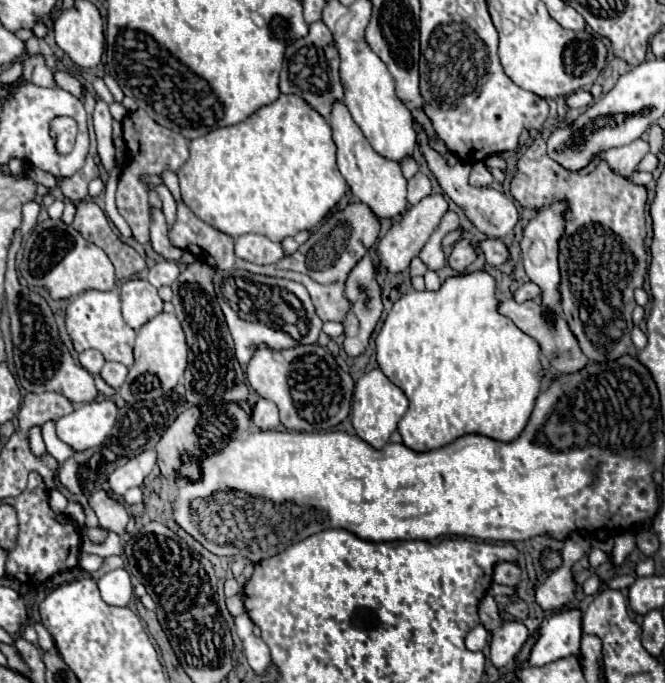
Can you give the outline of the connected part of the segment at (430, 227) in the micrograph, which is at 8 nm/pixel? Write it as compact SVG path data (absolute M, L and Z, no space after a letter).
M430 194L426 198L422 198L418 204L414 204L400 222L396 222L388 234L380 240L378 246L378 256L380 256L380 264L382 268L390 270L390 272L402 272L410 266L412 258L416 258L422 250L422 246L428 242L428 238L432 236L432 232L440 226L442 216L448 212L448 202L444 198L444 194Z

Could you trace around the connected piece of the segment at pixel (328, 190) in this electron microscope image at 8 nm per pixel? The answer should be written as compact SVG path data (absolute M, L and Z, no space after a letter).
M286 94L234 126L216 128L192 140L190 158L176 176L184 204L206 224L234 238L242 234L262 234L272 242L282 242L300 230L318 226L346 192L346 182L336 164L336 144L330 126L318 112L306 108L304 100Z

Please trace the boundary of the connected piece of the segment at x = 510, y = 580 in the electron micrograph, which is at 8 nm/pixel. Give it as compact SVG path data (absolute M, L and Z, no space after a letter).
M498 562L494 566L494 576L492 580L496 584L504 584L504 586L516 586L522 578L522 570L516 562Z

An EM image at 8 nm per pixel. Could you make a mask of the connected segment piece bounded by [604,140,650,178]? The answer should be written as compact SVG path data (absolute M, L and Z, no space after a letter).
M634 140L626 146L620 146L620 148L610 148L606 150L604 158L606 162L610 164L610 168L622 176L630 176L636 166L640 164L640 160L644 158L644 154L648 154L648 142L646 140Z

